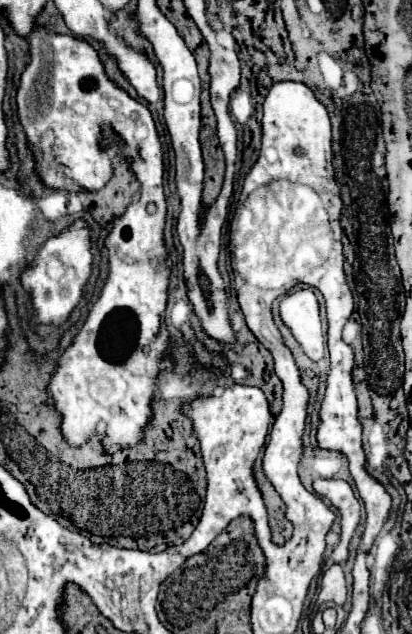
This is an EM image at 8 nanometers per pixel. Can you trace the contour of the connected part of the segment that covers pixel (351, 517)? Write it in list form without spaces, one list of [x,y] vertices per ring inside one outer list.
[[[316,479],[314,481],[314,491],[320,497],[326,497],[338,511],[342,521],[346,523],[346,531],[354,531],[358,527],[356,521],[362,519],[362,501],[354,493],[354,489],[346,481],[336,481],[336,479]]]

